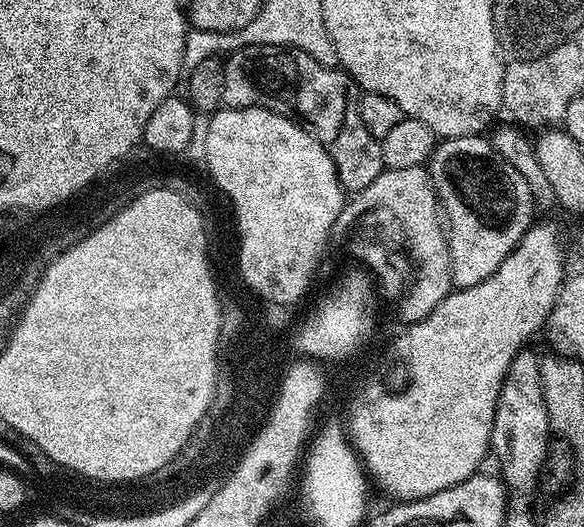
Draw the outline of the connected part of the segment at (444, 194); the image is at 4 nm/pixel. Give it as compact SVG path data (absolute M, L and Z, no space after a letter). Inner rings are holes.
M481 135L451 136L438 142L429 156L428 171L430 179L434 181L440 212L448 229L454 288L471 288L484 282L484 278L496 274L504 258L508 258L508 254L516 250L516 246L525 238L526 231L535 223L536 205L528 190L528 182L524 182L520 170L500 158L489 139Z

